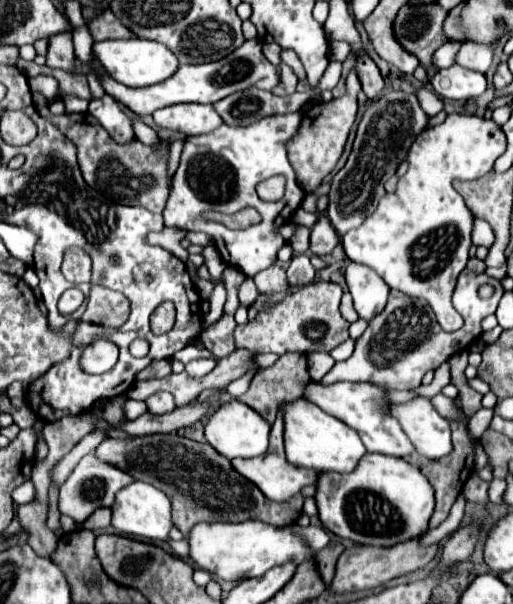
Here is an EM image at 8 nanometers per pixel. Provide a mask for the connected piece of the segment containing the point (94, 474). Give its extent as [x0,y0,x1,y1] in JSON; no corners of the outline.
[58,453,134,523]

